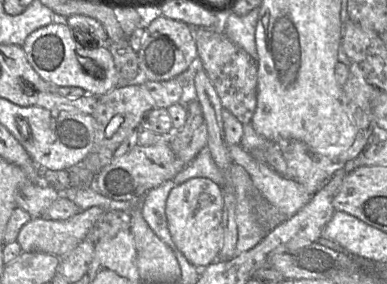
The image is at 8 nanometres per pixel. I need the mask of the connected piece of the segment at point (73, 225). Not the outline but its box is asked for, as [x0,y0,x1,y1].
[16,206,105,258]

